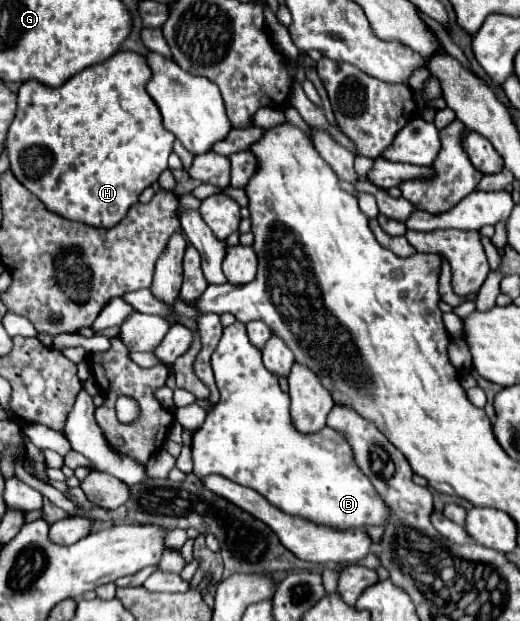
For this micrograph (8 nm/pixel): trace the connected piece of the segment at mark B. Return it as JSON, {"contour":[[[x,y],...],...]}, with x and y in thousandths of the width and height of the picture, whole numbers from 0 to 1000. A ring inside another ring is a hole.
{"contour":[[[450,519],[446,525],[431,528],[427,548],[408,570],[408,593],[412,593],[412,605],[415,605],[415,622],[423,628],[423,647],[400,663],[388,689],[381,689],[373,696],[373,705],[369,705],[369,741],[373,741],[373,763],[377,767],[423,763],[423,767],[435,767],[438,773],[454,773],[454,779],[465,779],[465,783],[477,783],[477,786],[500,792],[519,812],[535,815],[550,828],[581,831],[604,844],[631,844],[635,850],[650,850],[650,853],[742,847],[742,837],[750,831],[750,818],[742,818],[742,808],[727,799],[723,786],[712,779],[712,770],[688,754],[688,747],[681,747],[681,728],[673,728],[673,715],[665,715],[665,709],[658,709],[658,696],[642,696],[642,689],[635,689],[635,686],[627,686],[627,689],[619,689],[619,696],[604,696],[604,699],[581,699],[581,696],[565,692],[565,680],[558,670],[558,638],[538,628],[535,605],[527,605],[527,599],[512,599],[512,589],[504,586],[504,573],[500,573],[496,560],[488,560],[488,554],[481,554],[481,544],[473,541],[473,525],[465,519]]]}

